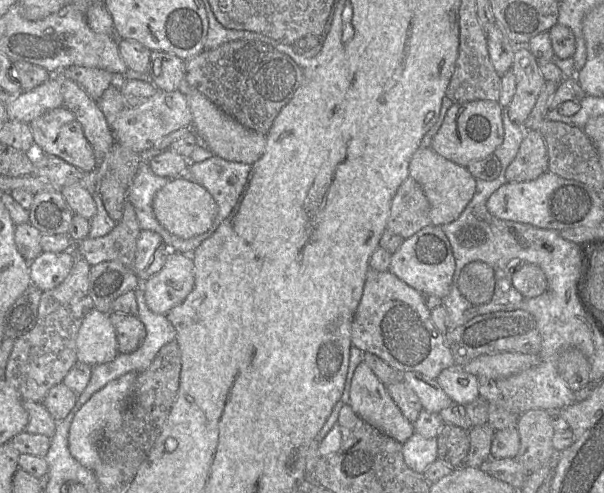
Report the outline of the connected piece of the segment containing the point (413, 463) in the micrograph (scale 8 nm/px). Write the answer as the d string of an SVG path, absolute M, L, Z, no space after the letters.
M414 432L403 443L402 452L404 462L409 468L417 473L423 473L438 459L437 439L424 438Z

